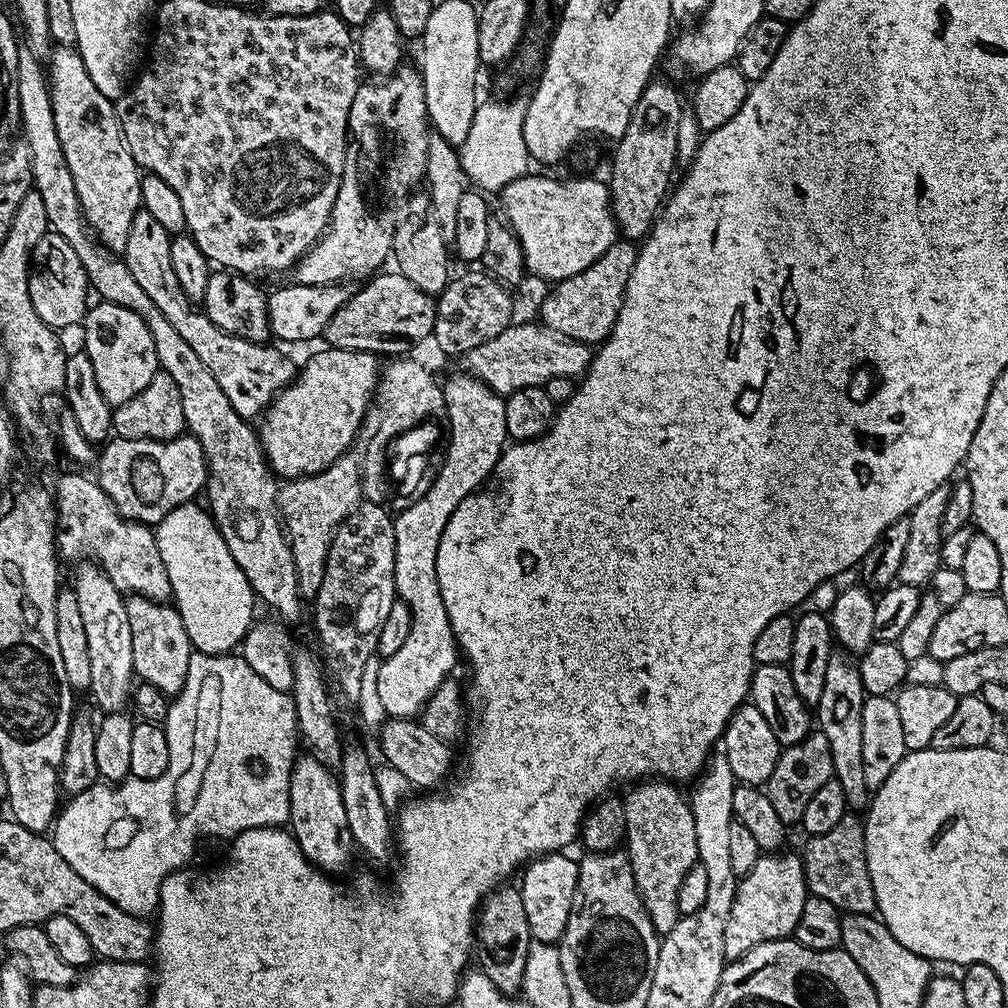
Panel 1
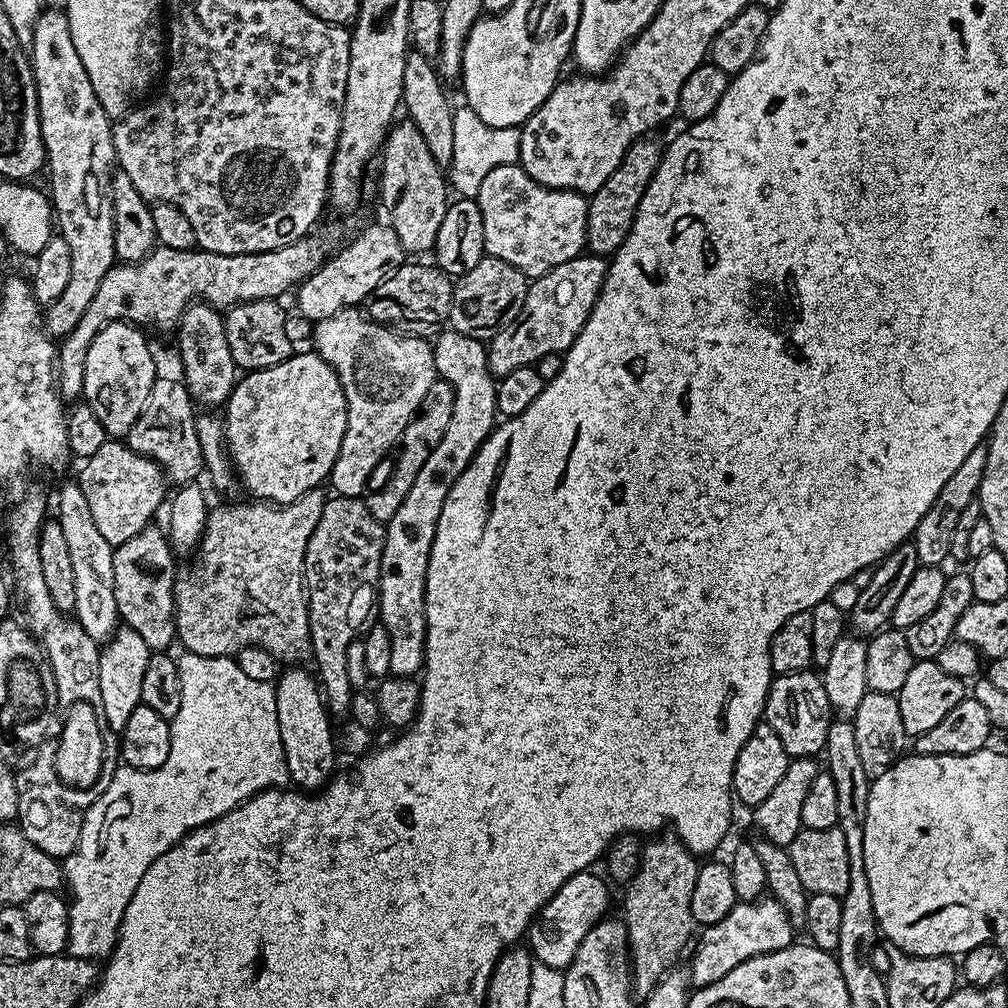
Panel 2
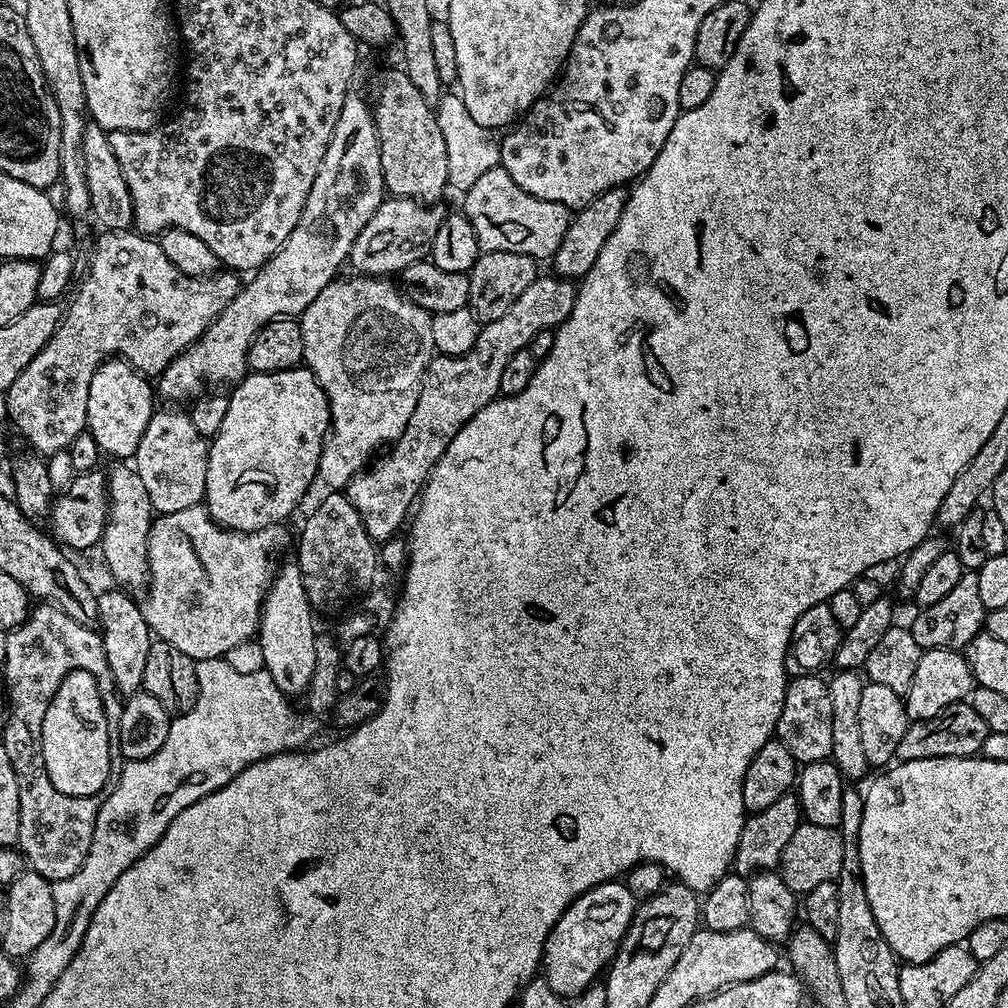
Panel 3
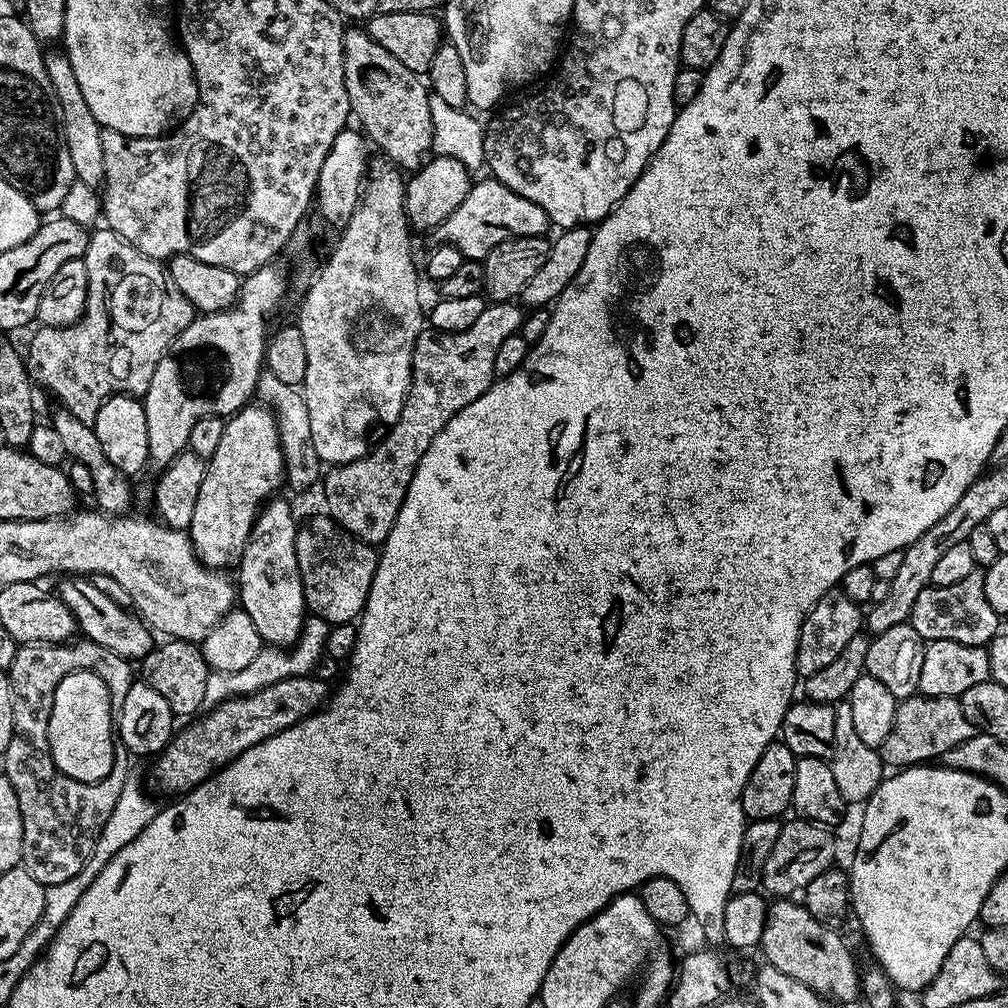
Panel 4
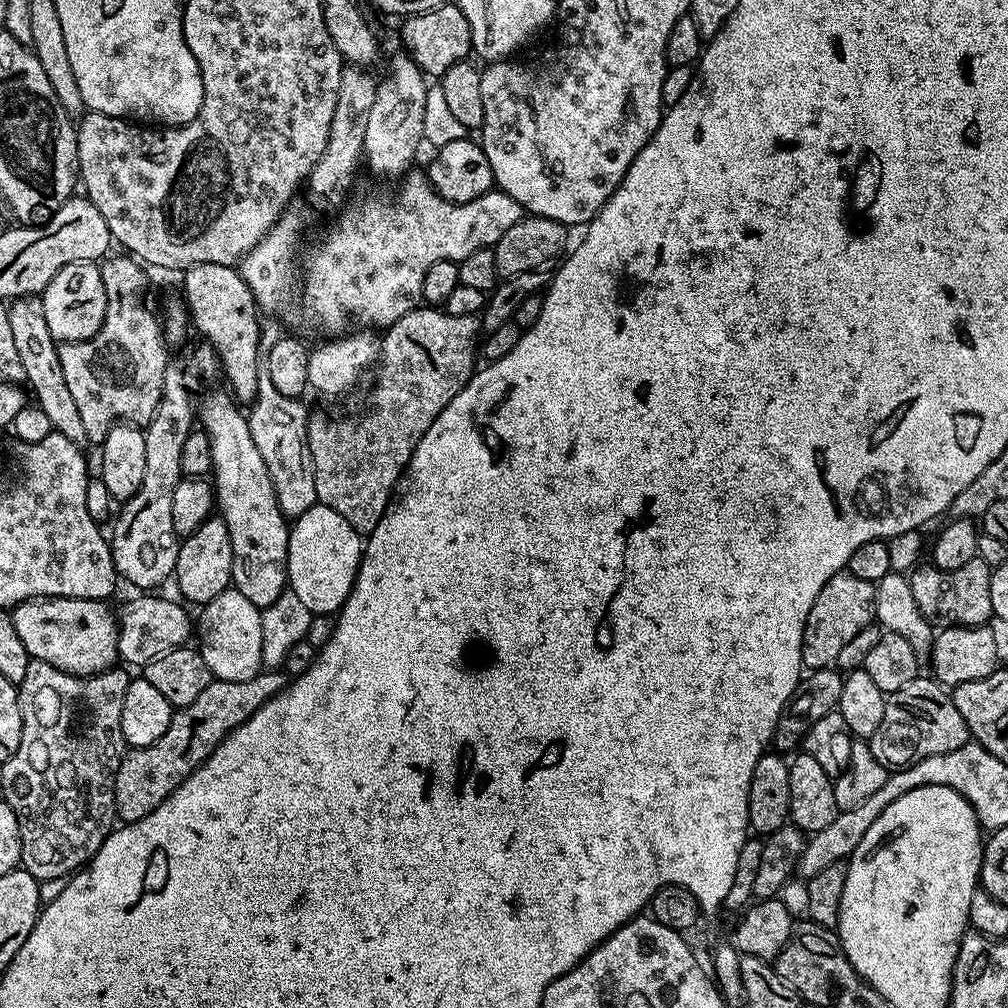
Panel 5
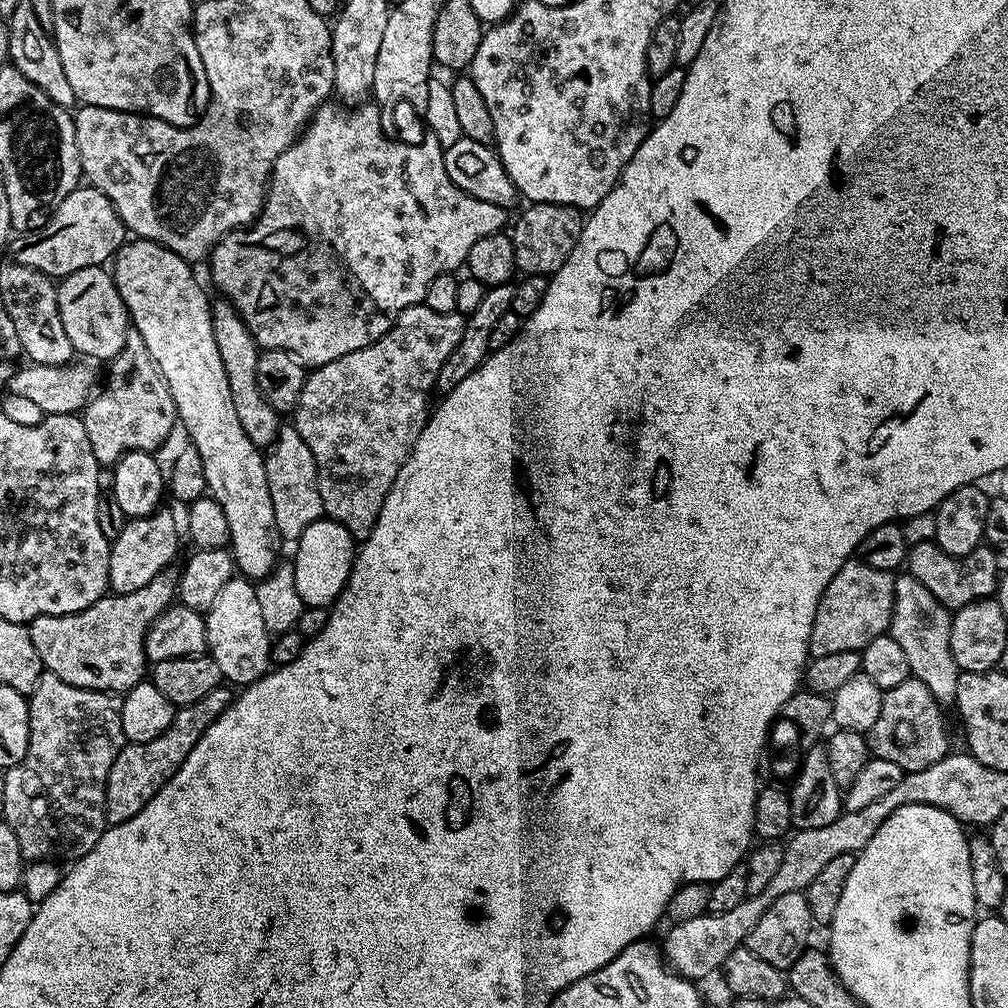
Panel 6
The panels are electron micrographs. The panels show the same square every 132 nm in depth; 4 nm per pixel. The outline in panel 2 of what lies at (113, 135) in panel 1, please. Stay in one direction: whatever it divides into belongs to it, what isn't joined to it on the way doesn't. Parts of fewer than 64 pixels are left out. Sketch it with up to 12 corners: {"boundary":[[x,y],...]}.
{"boundary":[[67,11],[34,22],[46,173],[70,282],[43,309],[71,334],[117,263],[113,121]]}

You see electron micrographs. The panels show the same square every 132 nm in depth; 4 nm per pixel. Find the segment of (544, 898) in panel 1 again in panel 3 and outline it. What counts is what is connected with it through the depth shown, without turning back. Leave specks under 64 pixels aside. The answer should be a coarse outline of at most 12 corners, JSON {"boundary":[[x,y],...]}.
{"boundary":[[607,880],[544,943],[542,979],[575,998],[601,979],[637,899]]}

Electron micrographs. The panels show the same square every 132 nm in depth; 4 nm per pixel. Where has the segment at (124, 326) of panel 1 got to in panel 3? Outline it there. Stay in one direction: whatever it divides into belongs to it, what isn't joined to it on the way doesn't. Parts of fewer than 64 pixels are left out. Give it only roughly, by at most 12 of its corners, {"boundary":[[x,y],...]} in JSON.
{"boundary":[[119,358],[90,378],[86,431],[135,457],[154,411],[149,377]]}

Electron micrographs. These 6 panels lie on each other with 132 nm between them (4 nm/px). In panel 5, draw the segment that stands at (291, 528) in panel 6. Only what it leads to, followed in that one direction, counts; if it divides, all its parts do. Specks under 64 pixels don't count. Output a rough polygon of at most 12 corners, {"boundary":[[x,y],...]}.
{"boundary":[[261,371],[247,409],[278,506],[317,504],[309,409]]}

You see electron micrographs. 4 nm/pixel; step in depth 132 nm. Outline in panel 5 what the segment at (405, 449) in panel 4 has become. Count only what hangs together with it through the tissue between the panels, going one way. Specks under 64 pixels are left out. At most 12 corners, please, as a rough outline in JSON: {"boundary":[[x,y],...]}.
{"boundary":[[417,306],[380,340],[372,409],[309,415],[316,499],[378,526],[477,371],[482,324]]}

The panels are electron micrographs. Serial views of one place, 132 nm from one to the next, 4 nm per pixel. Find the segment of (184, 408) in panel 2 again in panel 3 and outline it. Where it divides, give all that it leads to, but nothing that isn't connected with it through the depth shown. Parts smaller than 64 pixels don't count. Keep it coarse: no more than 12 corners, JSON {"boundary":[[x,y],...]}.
{"boundary":[[153,411],[134,457],[156,514],[201,503],[209,441]]}

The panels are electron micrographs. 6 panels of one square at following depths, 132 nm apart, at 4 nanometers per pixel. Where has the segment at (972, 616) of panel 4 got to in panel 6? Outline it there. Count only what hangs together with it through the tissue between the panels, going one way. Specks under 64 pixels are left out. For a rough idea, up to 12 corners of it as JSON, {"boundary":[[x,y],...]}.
{"boundary":[[909,547],[906,572],[949,610],[989,599],[994,551]]}

